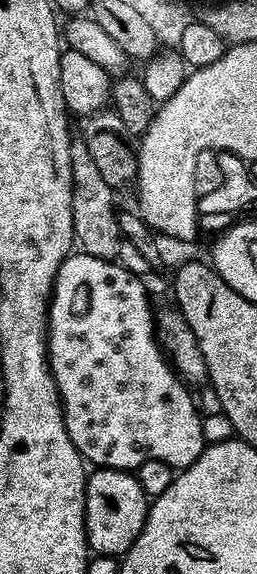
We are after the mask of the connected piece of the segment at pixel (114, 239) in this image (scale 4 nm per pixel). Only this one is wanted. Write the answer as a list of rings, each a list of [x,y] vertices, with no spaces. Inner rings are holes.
[[[84,139],[71,140],[72,226],[76,245],[82,253],[97,259],[114,261],[123,241],[119,228],[118,209],[115,210],[115,190],[107,184],[95,167]]]

